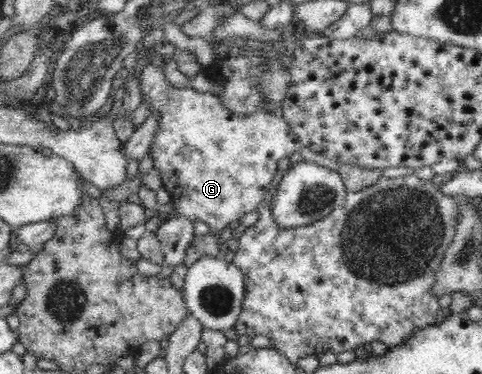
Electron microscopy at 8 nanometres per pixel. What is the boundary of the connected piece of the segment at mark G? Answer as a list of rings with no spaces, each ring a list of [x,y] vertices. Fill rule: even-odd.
[[[148,65],[140,78],[143,79],[143,100],[150,101],[149,110],[161,112],[161,125],[149,152],[154,168],[161,175],[162,186],[171,196],[170,202],[177,217],[206,222],[212,233],[218,234],[230,223],[240,222],[245,214],[257,211],[276,180],[278,160],[291,157],[302,147],[300,139],[283,117],[264,109],[252,114],[236,114],[224,106],[217,95],[169,85],[160,66]]]

